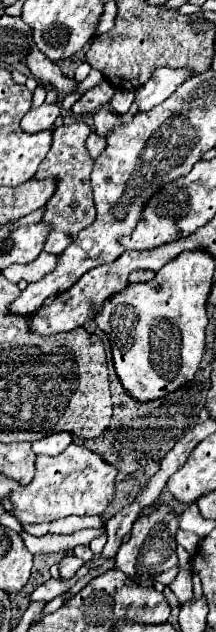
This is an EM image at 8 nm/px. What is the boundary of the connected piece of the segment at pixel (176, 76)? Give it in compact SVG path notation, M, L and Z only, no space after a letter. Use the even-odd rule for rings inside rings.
M160 67L156 69L156 73L150 77L150 81L146 85L142 85L136 91L136 101L138 107L144 109L152 109L154 105L166 101L188 77L194 77L196 71L190 69L170 69L170 67Z

